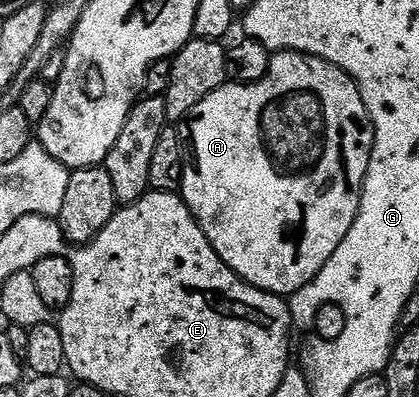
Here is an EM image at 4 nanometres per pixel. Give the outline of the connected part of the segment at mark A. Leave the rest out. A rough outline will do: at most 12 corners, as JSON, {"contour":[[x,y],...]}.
{"contour":[[303,52],[184,121],[180,195],[289,298],[356,214],[374,124]]}

